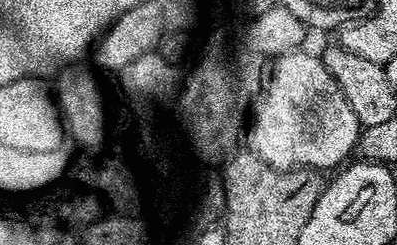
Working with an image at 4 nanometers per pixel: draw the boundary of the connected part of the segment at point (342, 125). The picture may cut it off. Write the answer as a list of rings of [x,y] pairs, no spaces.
[[[303,52],[285,53],[274,62],[271,90],[251,125],[250,152],[274,169],[338,170],[360,144],[359,119],[322,56]]]

